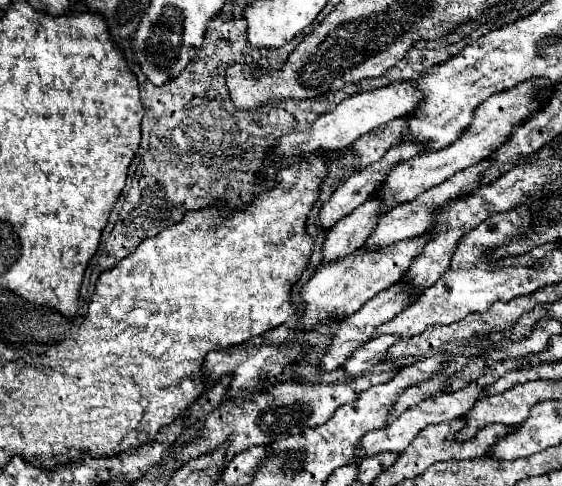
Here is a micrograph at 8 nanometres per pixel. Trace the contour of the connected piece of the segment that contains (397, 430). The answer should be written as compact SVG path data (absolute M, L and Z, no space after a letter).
M512 358L512 360L498 362L494 368L488 370L486 376L482 376L482 378L478 378L478 380L474 380L474 382L470 382L470 384L464 386L462 390L454 390L454 392L450 392L450 394L442 394L442 396L436 396L436 398L426 398L426 400L420 402L418 406L408 408L408 410L406 410L398 420L394 420L392 424L368 432L368 434L360 440L360 448L358 448L358 452L356 452L354 460L352 460L352 464L358 466L362 458L374 456L374 454L380 454L380 452L396 452L396 454L400 454L400 452L416 438L416 434L418 434L424 426L440 424L440 422L450 422L450 420L454 420L454 418L462 418L462 416L472 408L472 404L482 396L482 388L484 388L484 386L488 386L490 382L494 382L496 378L500 378L504 372L508 372L508 370L512 370L512 368L520 368L520 364L522 364L522 362L520 362L520 360L514 360L514 358Z

